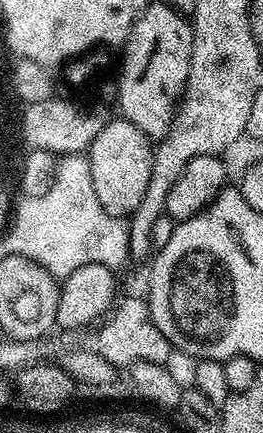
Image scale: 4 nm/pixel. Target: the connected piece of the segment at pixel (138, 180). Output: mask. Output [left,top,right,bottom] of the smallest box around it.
[87,120,153,219]

